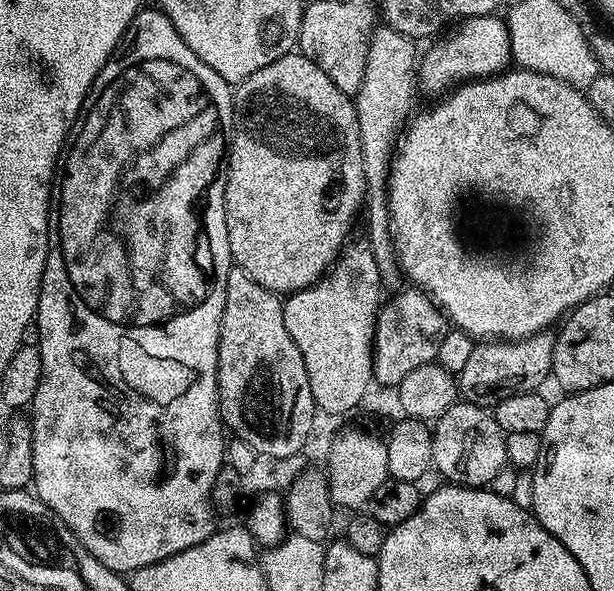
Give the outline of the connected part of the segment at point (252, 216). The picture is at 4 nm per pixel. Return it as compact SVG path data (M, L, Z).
M289 53L278 57L278 61L270 61L270 65L266 65L266 69L258 69L258 73L254 73L250 77L246 77L246 81L242 81L235 88L232 96L232 133L228 140L228 172L226 179L222 184L222 195L224 193L224 219L222 215L222 227L224 223L224 231L228 234L227 254L231 255L233 264L239 270L245 271L254 281L258 281L258 285L262 285L266 289L275 291L281 297L287 297L296 291L301 291L307 287L312 287L324 275L328 274L333 263L340 257L340 252L344 250L349 242L350 234L348 230L352 227L352 218L356 214L361 214L364 206L364 195L368 192L368 182L366 181L366 173L364 172L364 158L362 157L362 137L358 133L358 117L356 116L356 104L353 96L342 93L342 89L338 89L338 85L334 85L334 81L330 81L330 77L326 77L326 73L322 73L322 69L318 69L318 65L314 65L314 61L310 61L306 56L299 53Z

